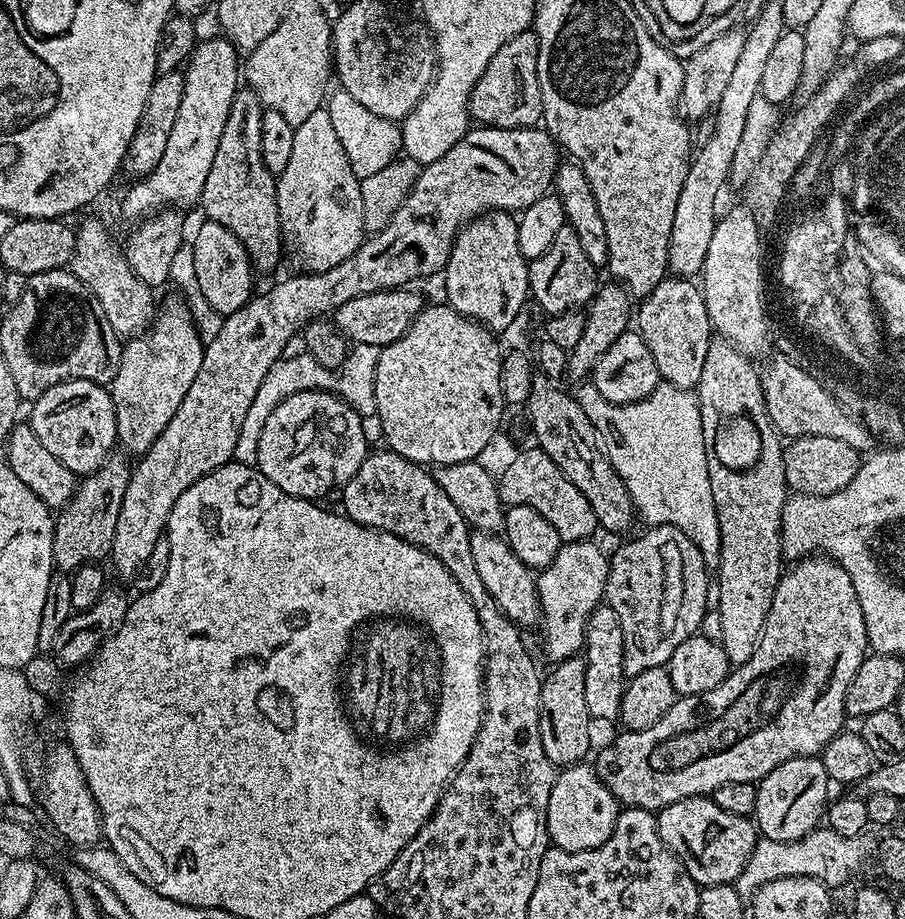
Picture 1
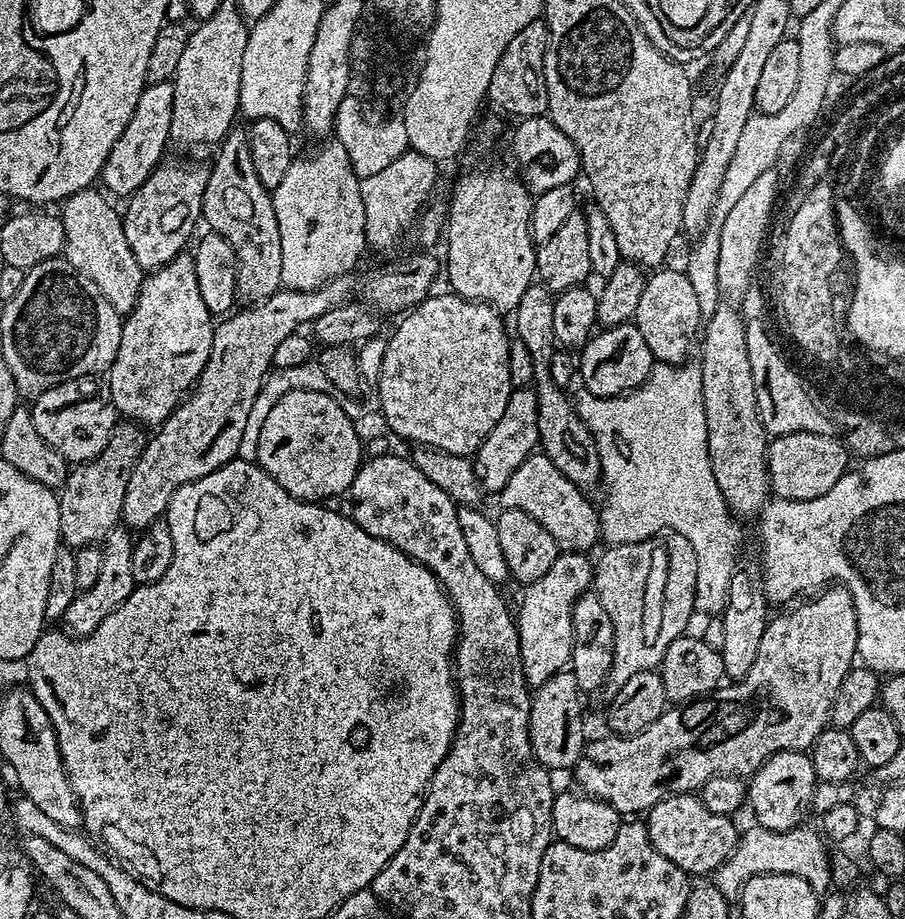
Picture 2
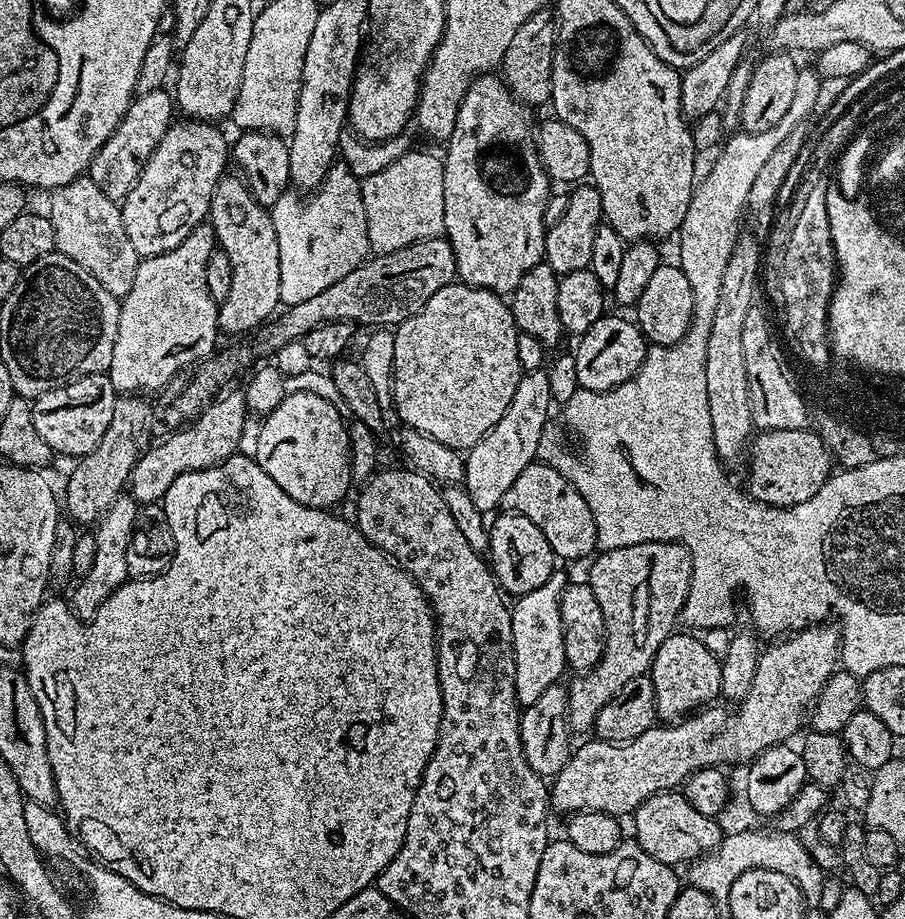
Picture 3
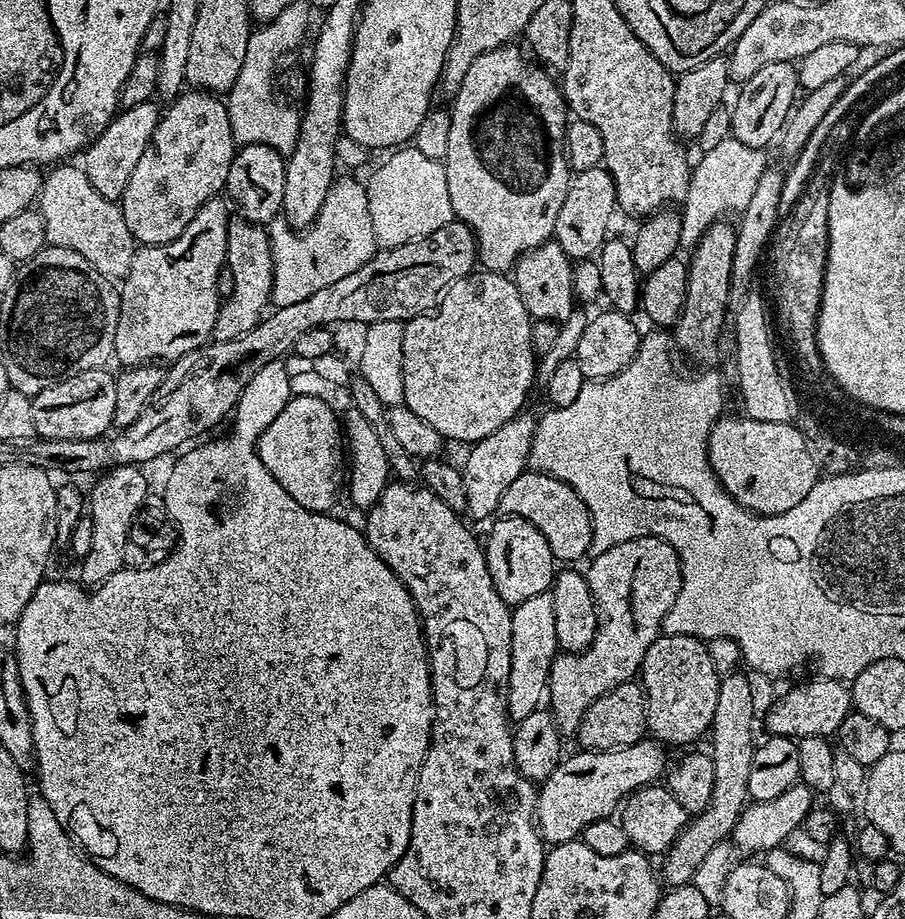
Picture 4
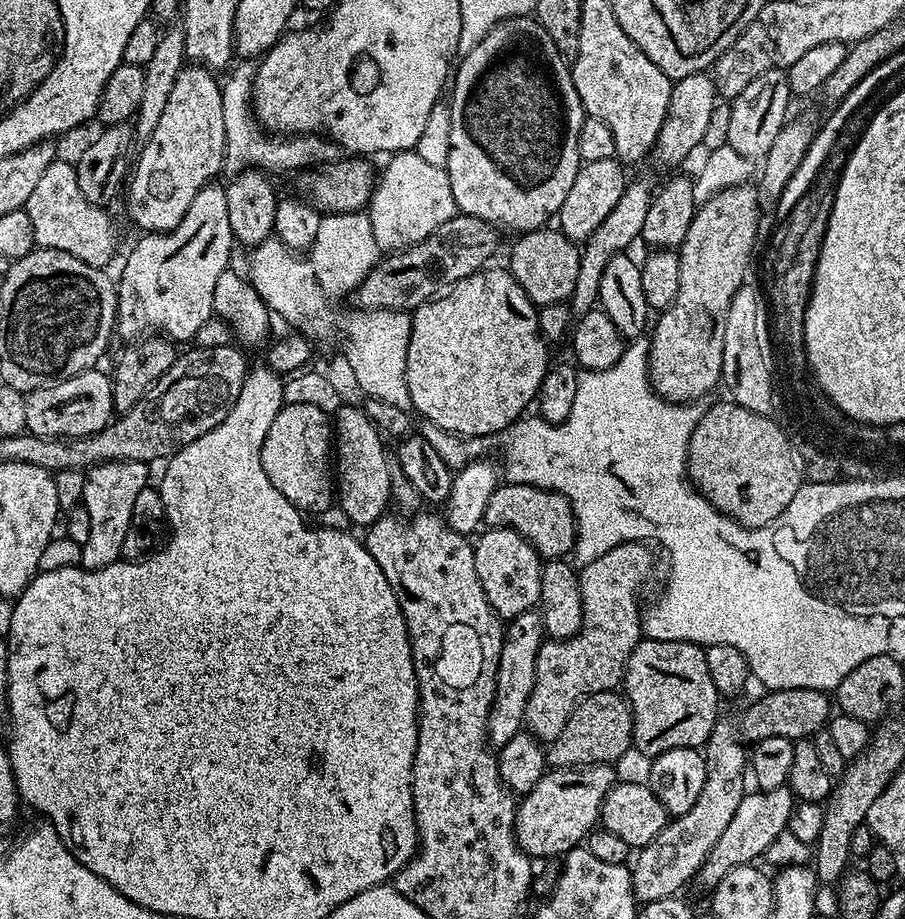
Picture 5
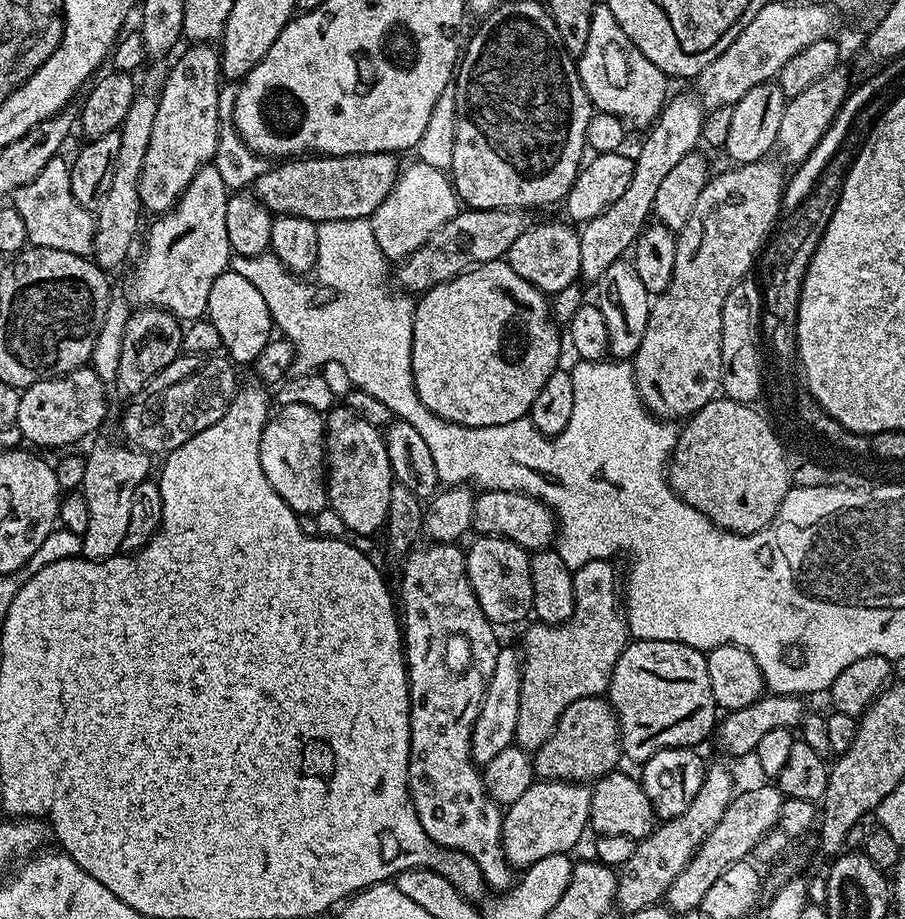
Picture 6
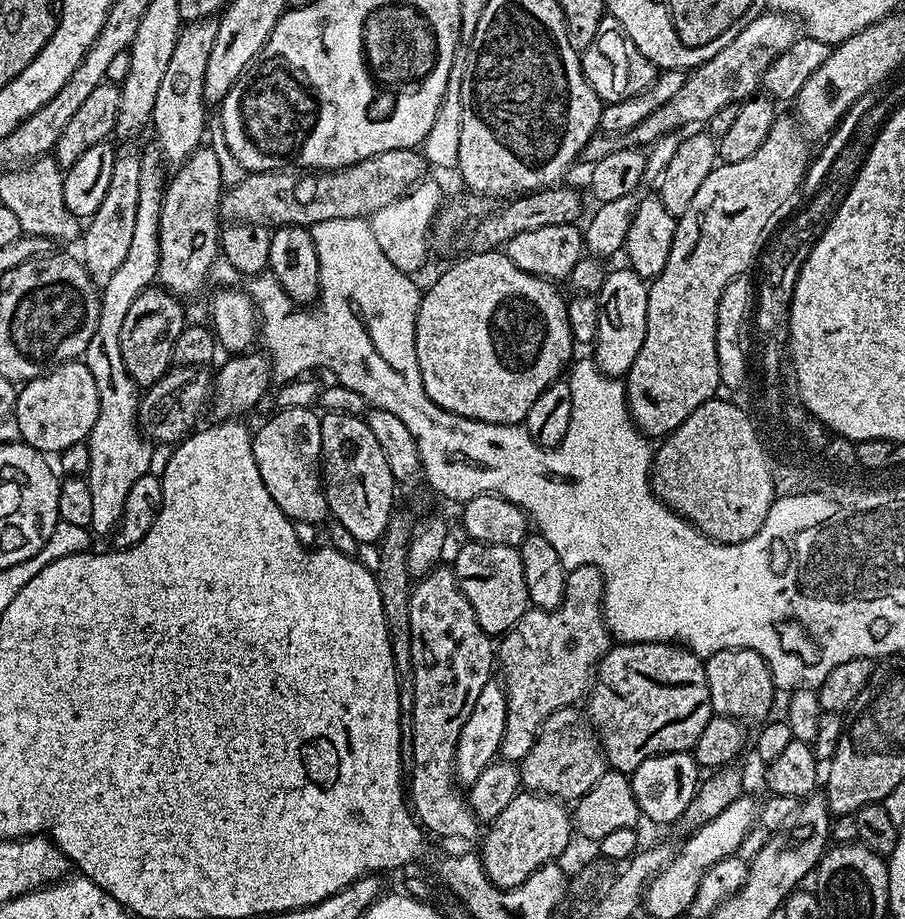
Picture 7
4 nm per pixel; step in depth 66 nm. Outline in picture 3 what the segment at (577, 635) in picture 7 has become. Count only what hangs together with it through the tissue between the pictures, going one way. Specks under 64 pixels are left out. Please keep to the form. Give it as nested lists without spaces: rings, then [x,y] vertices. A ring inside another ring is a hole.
[[[666,540],[610,548],[601,551],[591,564],[586,582],[594,590],[598,606],[602,606],[604,653],[589,672],[577,675],[576,681],[567,685],[566,723],[573,733],[584,732],[587,728],[589,731],[595,725],[598,710],[609,704],[626,682],[651,669],[658,646],[662,646],[670,634],[668,616],[683,613],[692,577],[688,550]]]

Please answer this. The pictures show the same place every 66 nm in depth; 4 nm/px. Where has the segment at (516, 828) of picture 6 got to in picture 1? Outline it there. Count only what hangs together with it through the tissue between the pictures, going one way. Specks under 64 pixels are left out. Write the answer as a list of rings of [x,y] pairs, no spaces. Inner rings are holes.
[[[813,554],[807,558],[801,558],[791,565],[792,569],[785,571],[780,578],[780,585],[776,588],[776,593],[772,599],[770,610],[766,614],[764,628],[760,632],[760,641],[754,650],[754,658],[745,664],[737,664],[729,671],[728,677],[714,690],[706,690],[702,694],[693,696],[680,696],[646,730],[637,732],[621,731],[621,736],[613,744],[608,744],[594,759],[594,767],[598,778],[608,787],[610,794],[620,801],[621,805],[629,808],[646,808],[649,810],[659,810],[666,807],[670,802],[678,802],[682,798],[691,796],[711,797],[718,786],[726,786],[726,782],[750,782],[756,784],[765,776],[774,770],[782,762],[786,762],[795,756],[815,756],[819,757],[824,751],[826,745],[832,741],[835,736],[845,727],[846,713],[846,690],[850,690],[850,682],[854,682],[854,674],[858,674],[858,666],[862,666],[865,656],[869,655],[868,635],[866,634],[866,618],[862,618],[862,606],[858,602],[858,594],[854,590],[854,582],[850,582],[850,574],[838,566],[836,560],[830,560],[823,554]]]

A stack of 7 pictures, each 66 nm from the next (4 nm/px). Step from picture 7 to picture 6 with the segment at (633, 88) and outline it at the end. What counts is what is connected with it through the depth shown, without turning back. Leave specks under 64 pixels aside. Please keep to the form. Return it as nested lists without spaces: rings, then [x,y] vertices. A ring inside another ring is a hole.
[[[603,2],[597,3],[590,18],[590,39],[586,41],[586,50],[578,58],[580,81],[590,98],[593,109],[597,112],[614,114],[625,121],[648,120],[655,121],[661,108],[669,99],[669,77],[664,75],[630,38],[618,26],[614,14]]]

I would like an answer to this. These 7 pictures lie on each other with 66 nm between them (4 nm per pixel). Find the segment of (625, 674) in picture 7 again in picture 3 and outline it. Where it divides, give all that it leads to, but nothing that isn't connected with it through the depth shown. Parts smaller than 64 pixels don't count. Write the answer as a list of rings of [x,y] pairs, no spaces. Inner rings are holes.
[[[687,631],[669,634],[666,642],[654,654],[650,675],[656,699],[656,715],[661,721],[676,722],[687,717],[695,708],[708,704],[720,696],[720,660],[706,650],[699,635]]]

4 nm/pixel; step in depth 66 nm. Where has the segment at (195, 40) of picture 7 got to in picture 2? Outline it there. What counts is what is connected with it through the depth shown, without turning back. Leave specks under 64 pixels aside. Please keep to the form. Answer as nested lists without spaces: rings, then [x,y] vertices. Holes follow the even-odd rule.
[[[170,160],[161,162],[139,190],[127,197],[128,209],[122,212],[126,242],[130,242],[138,266],[145,270],[166,266],[181,255],[184,243],[193,239],[192,231],[202,220],[208,168],[192,160]]]

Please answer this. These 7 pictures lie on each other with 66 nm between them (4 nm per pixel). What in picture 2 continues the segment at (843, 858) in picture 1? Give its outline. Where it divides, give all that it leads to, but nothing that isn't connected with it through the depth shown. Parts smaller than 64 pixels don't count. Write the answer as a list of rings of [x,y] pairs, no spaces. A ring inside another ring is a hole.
[[[752,826],[745,836],[743,833],[739,837],[735,850],[736,864],[751,864],[756,870],[760,870],[763,864],[772,864],[772,868],[792,868],[792,874],[798,878],[806,878],[806,882],[810,882],[810,886],[818,894],[829,891],[832,883],[832,867],[828,864],[829,845],[815,827],[804,827],[797,826],[785,832],[775,832]]]

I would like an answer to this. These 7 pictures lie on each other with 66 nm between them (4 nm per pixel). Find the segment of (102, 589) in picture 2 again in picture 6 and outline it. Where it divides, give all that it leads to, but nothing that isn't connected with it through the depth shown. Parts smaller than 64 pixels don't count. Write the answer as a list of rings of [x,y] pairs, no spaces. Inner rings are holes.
[[[96,444],[92,453],[86,456],[86,474],[82,491],[86,498],[86,506],[90,506],[90,526],[86,526],[84,535],[85,560],[109,560],[124,548],[124,540],[128,537],[130,514],[134,506],[134,494],[142,482],[149,479],[148,471],[152,468],[153,457],[147,452],[120,444]]]

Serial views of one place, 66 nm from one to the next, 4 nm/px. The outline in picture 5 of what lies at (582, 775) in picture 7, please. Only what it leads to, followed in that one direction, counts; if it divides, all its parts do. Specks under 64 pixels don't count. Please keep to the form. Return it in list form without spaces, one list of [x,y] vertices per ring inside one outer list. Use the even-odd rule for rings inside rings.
[[[616,690],[599,692],[585,696],[570,714],[560,737],[551,741],[546,748],[546,760],[552,768],[578,768],[586,764],[615,765],[629,751],[633,751],[632,742],[632,707],[628,704],[628,697]]]

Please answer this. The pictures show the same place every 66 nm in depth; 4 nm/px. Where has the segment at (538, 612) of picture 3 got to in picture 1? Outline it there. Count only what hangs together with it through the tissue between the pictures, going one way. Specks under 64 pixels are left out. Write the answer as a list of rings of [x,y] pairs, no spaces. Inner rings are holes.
[[[591,539],[561,543],[554,562],[536,576],[540,599],[538,629],[544,635],[544,652],[552,662],[569,660],[583,649],[586,622],[604,600],[604,583],[608,577],[609,553],[603,552]]]

